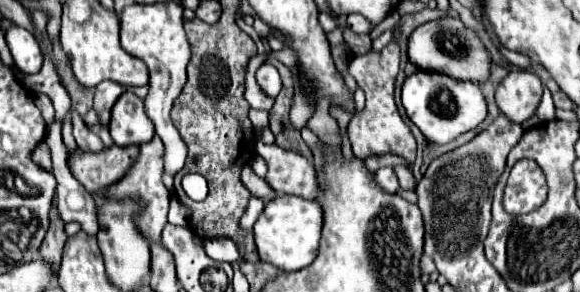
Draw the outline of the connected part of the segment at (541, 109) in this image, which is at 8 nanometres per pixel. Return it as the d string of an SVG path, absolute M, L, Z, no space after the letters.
M545 86L543 90L543 96L541 96L541 102L537 106L537 114L535 114L541 122L549 122L549 120L555 120L555 106L553 106L553 100L551 100L551 92L549 88Z

